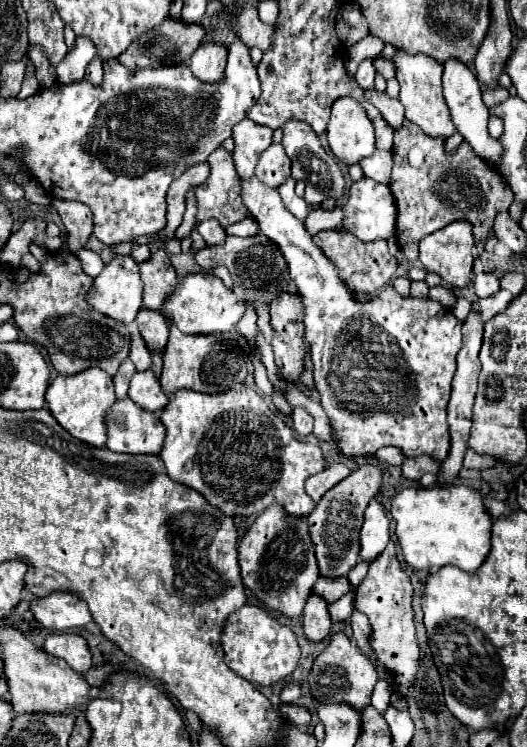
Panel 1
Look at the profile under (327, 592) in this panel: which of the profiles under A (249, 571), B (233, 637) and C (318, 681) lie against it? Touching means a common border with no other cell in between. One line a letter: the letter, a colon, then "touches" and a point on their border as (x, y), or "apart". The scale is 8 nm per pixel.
A: touches (314, 584)
B: apart
C: apart

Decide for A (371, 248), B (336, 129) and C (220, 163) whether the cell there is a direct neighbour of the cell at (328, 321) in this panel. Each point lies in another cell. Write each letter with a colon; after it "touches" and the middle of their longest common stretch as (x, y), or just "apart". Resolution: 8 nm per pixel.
A: touches (332, 264)
B: apart
C: touches (241, 199)

